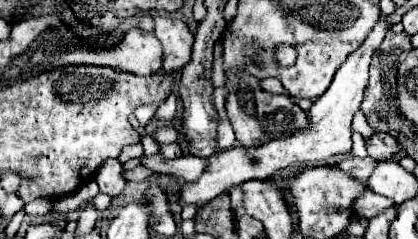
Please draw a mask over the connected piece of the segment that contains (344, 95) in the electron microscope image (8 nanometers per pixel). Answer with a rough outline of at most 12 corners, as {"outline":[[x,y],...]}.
{"outline":[[385,16],[307,112],[309,130],[213,154],[179,202],[351,152]]}

